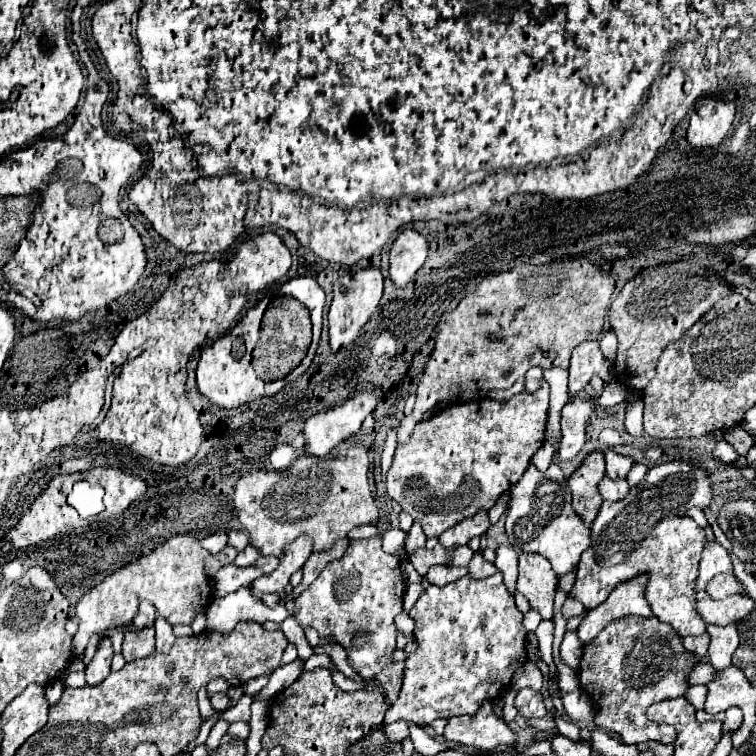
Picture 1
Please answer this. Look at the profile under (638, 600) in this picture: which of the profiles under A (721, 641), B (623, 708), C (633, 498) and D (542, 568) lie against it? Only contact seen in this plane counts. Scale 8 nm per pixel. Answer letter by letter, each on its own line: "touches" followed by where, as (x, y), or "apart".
A: apart
B: touches (613, 621)
C: touches (624, 583)
D: apart

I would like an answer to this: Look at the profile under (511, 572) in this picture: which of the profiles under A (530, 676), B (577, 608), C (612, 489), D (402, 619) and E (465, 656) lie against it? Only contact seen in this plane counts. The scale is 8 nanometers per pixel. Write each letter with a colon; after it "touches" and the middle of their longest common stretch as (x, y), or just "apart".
A: apart
B: apart
C: apart
D: apart
E: touches (505, 585)

